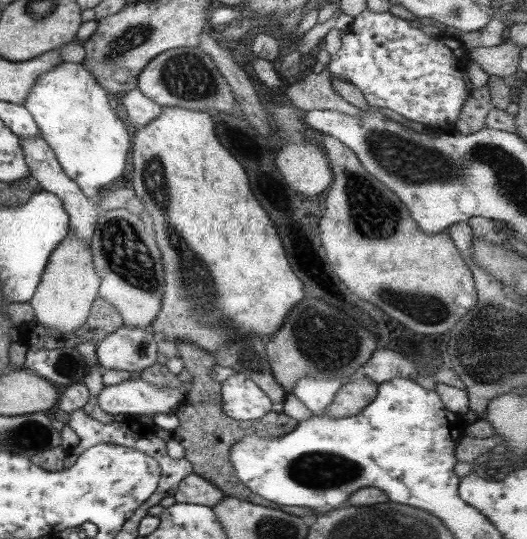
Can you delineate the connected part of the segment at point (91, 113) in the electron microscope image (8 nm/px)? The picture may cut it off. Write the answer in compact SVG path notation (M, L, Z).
M63 62L52 70L41 74L29 90L24 106L39 130L39 136L48 144L64 174L78 186L82 195L90 198L98 188L104 188L108 182L118 178L124 170L126 156L130 148L131 128L126 132L122 122L116 118L108 105L108 98L92 75L80 63Z

